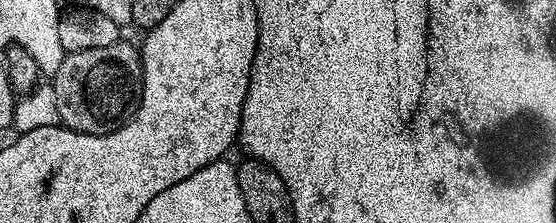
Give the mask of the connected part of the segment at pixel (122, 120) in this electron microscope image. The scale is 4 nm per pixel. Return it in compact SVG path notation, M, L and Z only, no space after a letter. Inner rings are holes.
M114 39L104 47L67 53L58 70L52 74L56 104L60 110L60 122L67 129L88 135L104 135L127 125L138 110L138 105L142 102L142 54L137 44L129 45L122 40Z

